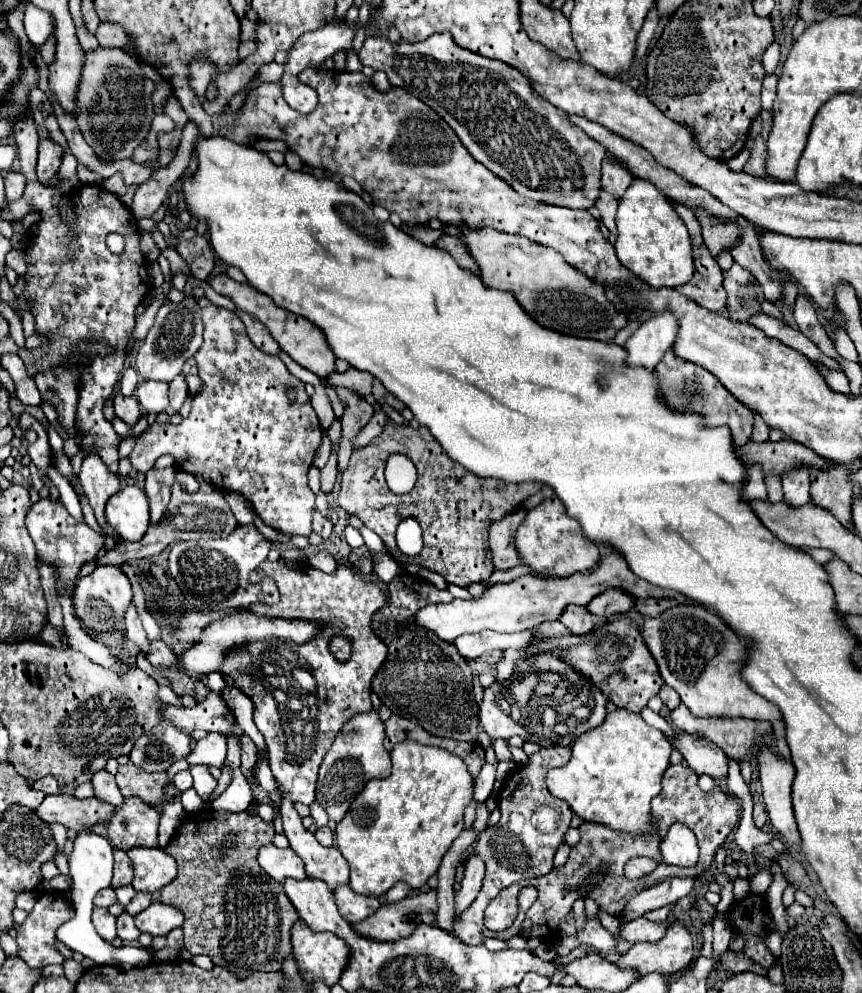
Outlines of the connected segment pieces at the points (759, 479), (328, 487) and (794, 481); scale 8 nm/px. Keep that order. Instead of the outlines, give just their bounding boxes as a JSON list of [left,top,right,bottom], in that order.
[[744,466,771,503],[320,446,338,494],[782,470,810,506]]

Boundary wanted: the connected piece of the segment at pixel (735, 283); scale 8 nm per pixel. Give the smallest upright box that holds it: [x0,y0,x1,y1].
[724,264,764,322]

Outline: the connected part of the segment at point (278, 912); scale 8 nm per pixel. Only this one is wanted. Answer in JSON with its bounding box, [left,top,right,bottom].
[160,808,298,976]

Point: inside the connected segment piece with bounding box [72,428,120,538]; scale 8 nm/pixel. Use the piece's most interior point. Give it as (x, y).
(99, 483)

